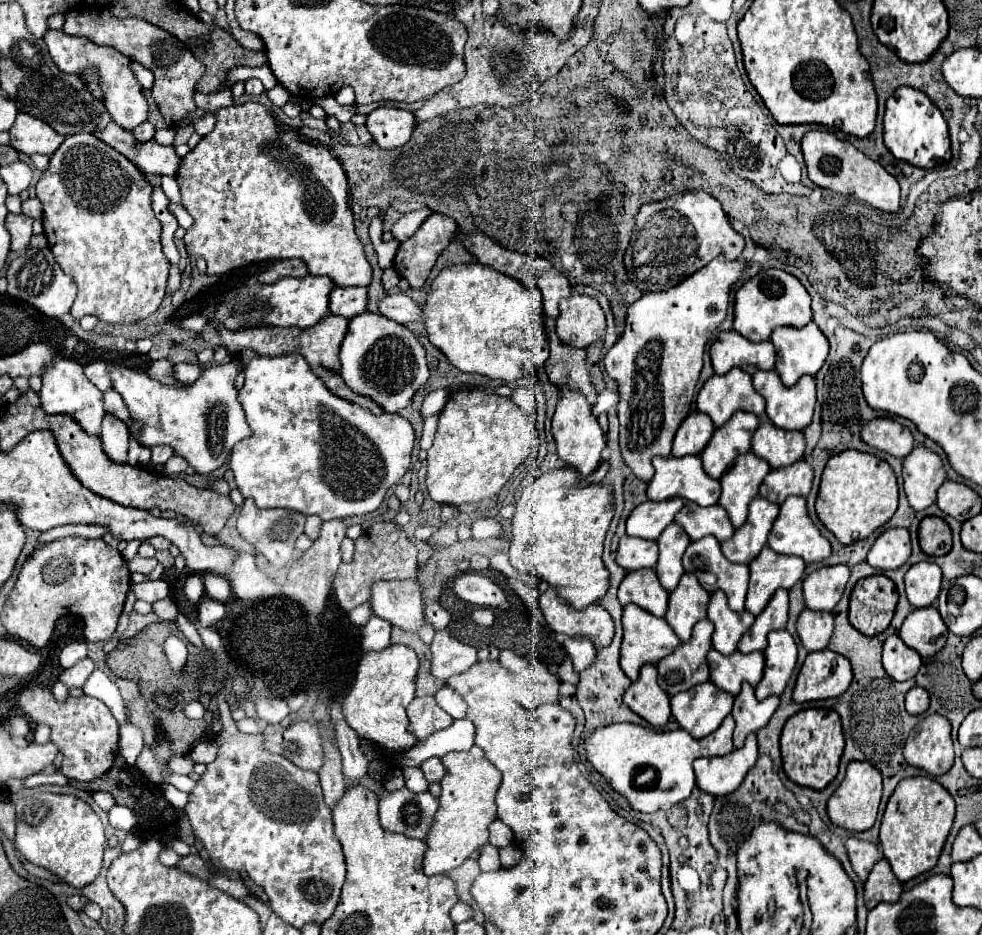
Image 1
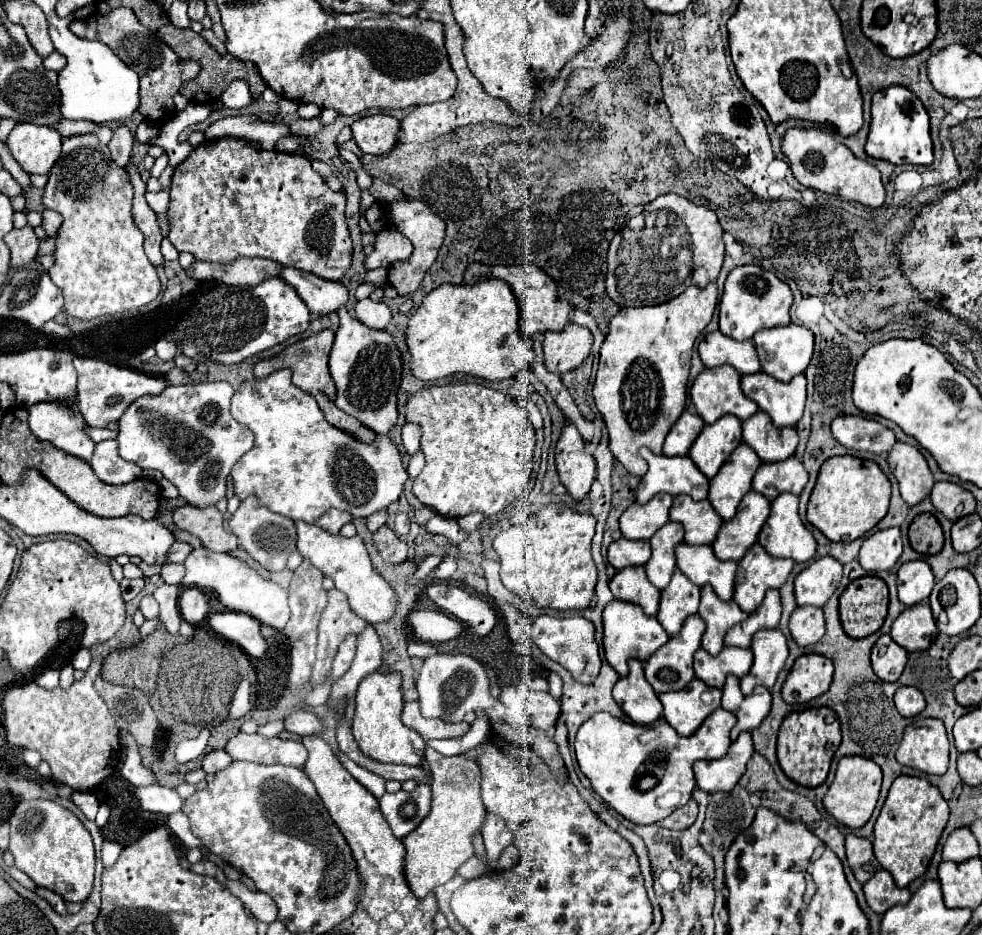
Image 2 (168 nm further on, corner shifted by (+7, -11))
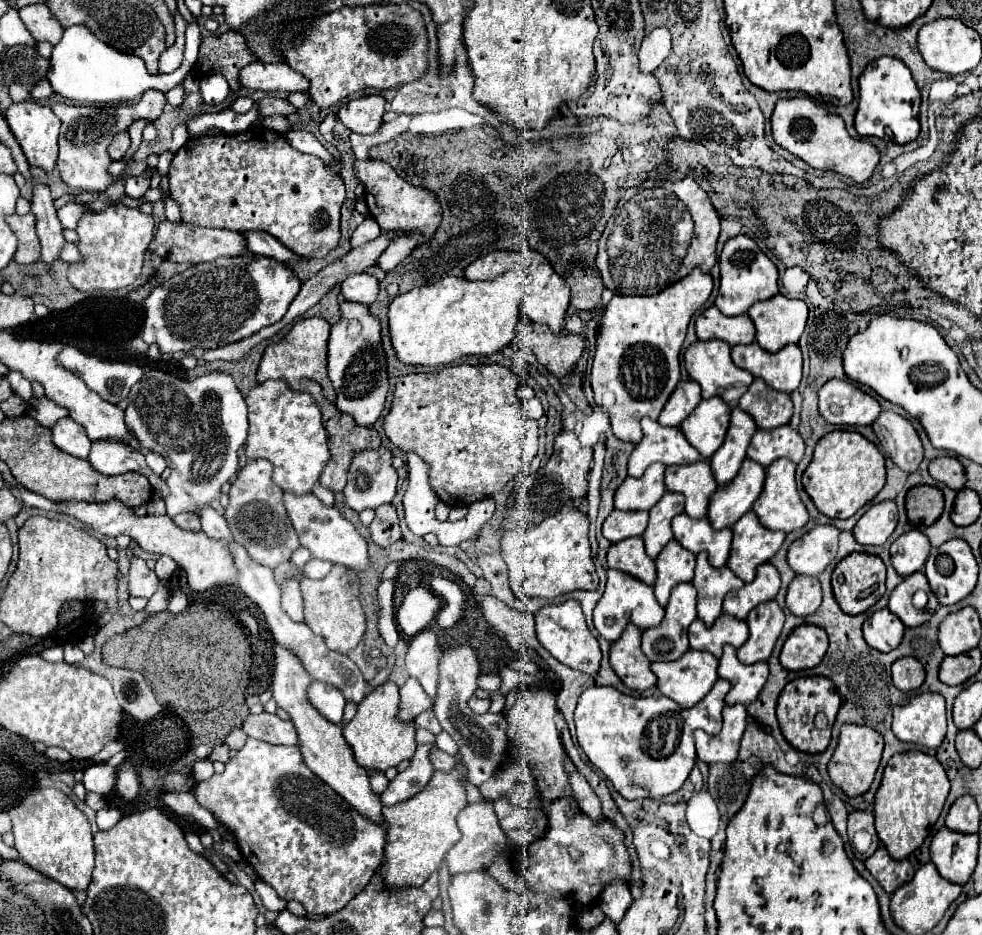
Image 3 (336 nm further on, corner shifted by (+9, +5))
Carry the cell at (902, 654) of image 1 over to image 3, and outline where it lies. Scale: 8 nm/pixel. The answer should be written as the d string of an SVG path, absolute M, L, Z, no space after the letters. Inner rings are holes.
M889 608L875 610L863 624L865 642L879 652L891 652L897 648L903 632L905 624L893 612L889 612Z

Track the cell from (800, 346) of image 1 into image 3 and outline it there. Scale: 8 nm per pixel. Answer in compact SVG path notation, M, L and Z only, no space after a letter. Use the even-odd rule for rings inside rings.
M777 294L771 300L763 300L759 304L753 304L747 314L751 316L751 320L755 324L759 346L769 352L777 352L779 348L783 348L787 344L799 342L799 336L803 334L805 322L807 322L807 304L803 300L785 298L783 294Z

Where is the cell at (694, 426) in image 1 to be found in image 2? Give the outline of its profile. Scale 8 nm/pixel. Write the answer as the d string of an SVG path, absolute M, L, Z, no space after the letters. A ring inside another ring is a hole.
M683 412L681 418L677 420L677 424L667 434L667 440L663 444L663 454L665 456L687 456L689 448L701 434L703 426L705 426L705 422L701 420L701 416L697 416L693 412Z

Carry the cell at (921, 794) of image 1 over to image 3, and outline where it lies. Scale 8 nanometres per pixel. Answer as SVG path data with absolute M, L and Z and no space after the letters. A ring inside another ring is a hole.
M919 750L899 752L891 756L885 766L881 786L875 794L875 828L879 840L895 860L907 858L927 838L931 826L939 818L945 798L949 794L949 780L935 756Z

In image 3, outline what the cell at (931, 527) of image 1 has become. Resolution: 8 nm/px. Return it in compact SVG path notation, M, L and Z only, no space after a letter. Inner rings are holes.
M913 486L905 498L907 518L913 526L925 528L937 522L943 512L943 494L935 486Z

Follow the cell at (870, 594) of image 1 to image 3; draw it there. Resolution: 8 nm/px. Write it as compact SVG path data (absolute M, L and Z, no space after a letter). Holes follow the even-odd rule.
M853 552L835 566L831 584L843 612L865 612L885 594L885 564L879 556Z

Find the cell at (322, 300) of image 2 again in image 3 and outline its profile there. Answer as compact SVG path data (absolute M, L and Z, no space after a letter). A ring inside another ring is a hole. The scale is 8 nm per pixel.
M241 232L241 234L243 234L247 248L255 254L269 256L279 262L297 262L299 260L299 256L295 256L291 250L287 250L283 244L279 244L279 240L275 240L267 232Z

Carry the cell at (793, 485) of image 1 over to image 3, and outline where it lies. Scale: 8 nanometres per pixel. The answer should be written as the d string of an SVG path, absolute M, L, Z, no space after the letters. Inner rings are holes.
M789 424L773 428L773 430L757 430L751 438L747 456L761 466L769 466L777 458L789 458L795 464L803 458L805 442L797 430Z

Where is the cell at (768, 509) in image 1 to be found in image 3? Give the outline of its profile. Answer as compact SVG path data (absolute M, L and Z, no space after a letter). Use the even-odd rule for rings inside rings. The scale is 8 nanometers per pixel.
M745 458L735 480L731 480L731 484L717 486L713 492L707 512L711 526L717 530L733 526L739 516L749 512L751 504L763 490L763 480L765 468L761 464L755 464L751 458Z

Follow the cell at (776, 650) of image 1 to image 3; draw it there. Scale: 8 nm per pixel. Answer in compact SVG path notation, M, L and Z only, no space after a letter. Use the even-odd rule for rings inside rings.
M767 600L757 604L745 622L749 626L749 638L737 650L737 656L743 664L765 662L771 656L771 650L781 634L785 614L775 600Z

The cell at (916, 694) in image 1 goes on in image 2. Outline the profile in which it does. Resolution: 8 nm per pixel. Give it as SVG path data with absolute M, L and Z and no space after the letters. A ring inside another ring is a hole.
M905 686L895 692L895 706L903 718L911 718L911 716L917 716L919 712L923 712L925 698L921 692L917 692L917 688Z

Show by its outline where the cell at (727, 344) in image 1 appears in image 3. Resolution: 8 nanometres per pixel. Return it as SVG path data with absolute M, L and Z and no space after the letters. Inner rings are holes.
M715 306L703 310L695 320L695 330L699 340L719 338L729 346L751 344L755 340L755 328L747 314L743 316L723 316Z

